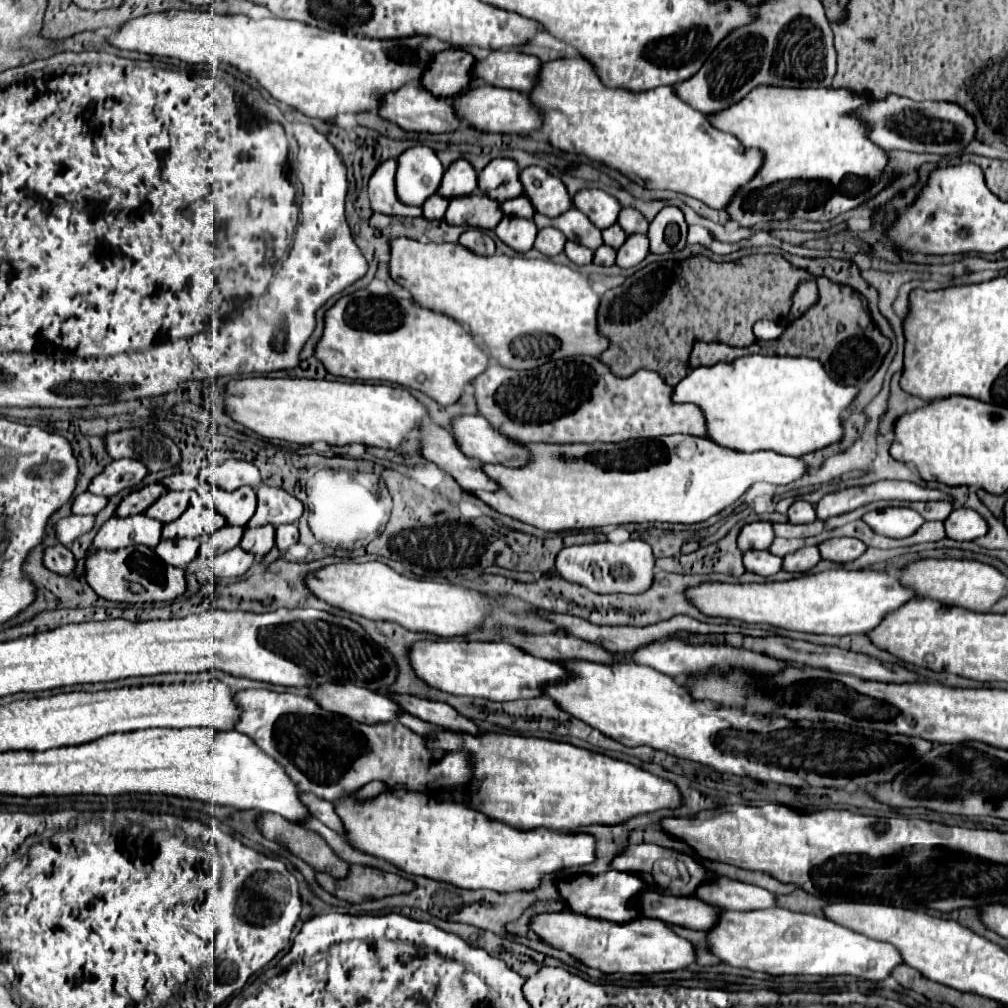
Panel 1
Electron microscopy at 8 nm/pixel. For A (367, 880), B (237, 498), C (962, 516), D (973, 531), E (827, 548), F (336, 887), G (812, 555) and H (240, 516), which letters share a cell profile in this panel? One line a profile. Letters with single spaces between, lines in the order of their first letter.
A F
B H
C D
E
G

